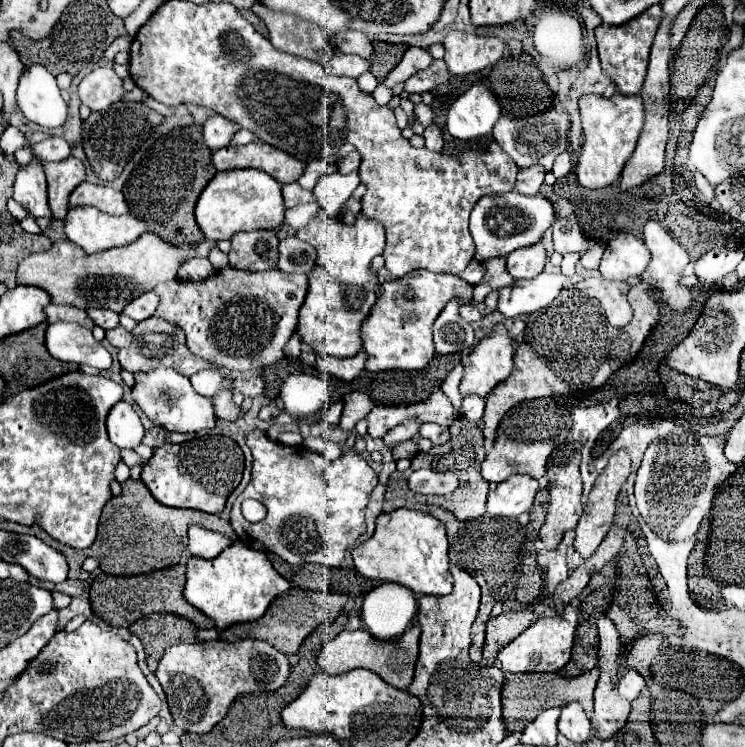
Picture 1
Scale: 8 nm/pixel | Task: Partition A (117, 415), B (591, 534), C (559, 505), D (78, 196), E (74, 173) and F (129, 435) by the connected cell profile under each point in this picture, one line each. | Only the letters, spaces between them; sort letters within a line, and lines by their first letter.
A F
B
C
D
E

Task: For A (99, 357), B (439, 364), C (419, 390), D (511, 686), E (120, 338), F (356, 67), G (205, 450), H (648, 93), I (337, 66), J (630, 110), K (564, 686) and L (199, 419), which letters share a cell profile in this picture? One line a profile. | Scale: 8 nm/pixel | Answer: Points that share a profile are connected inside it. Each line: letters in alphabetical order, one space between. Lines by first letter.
A
B C
D K
E
F I
G
H
J
L

